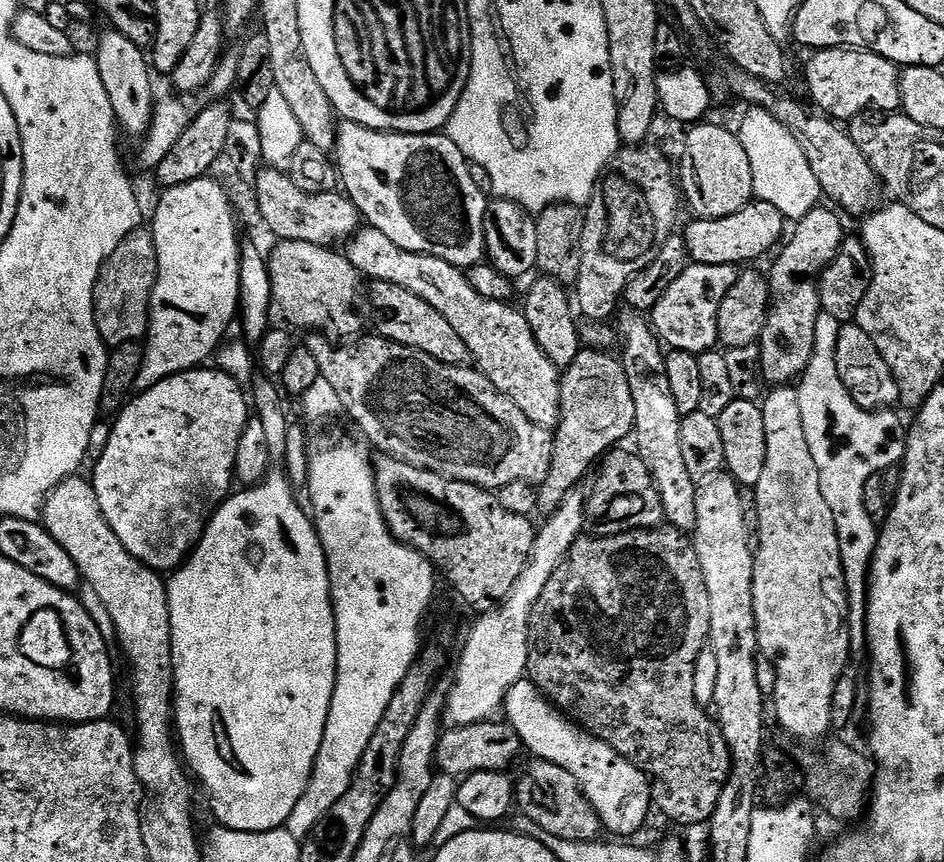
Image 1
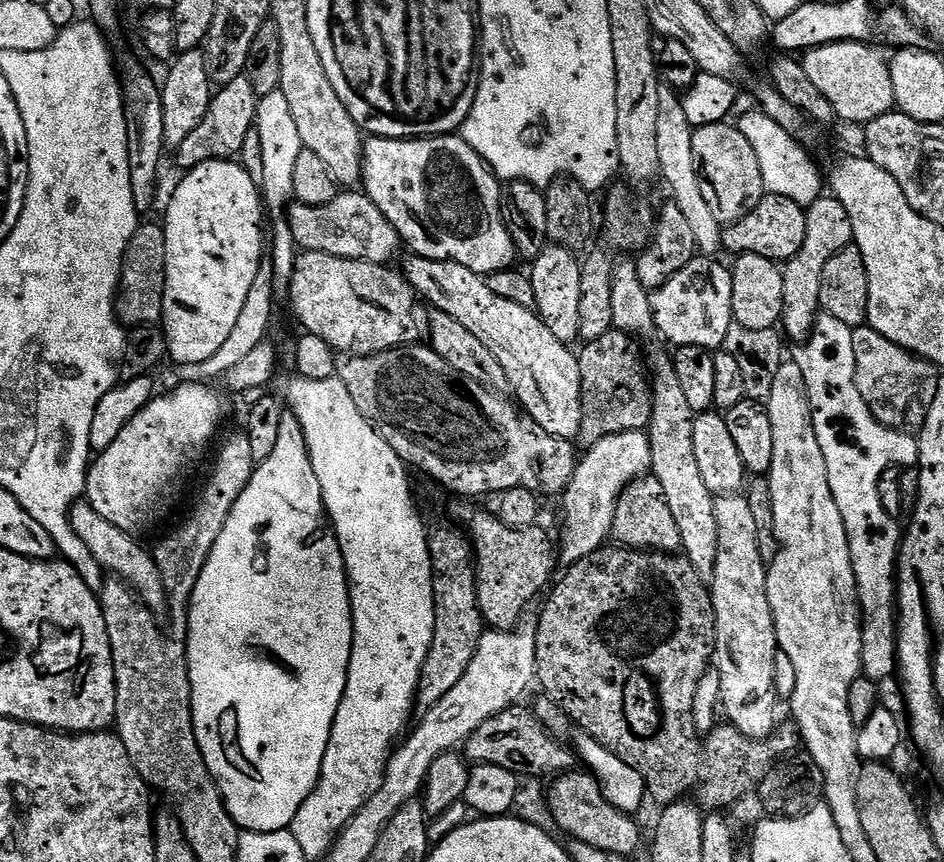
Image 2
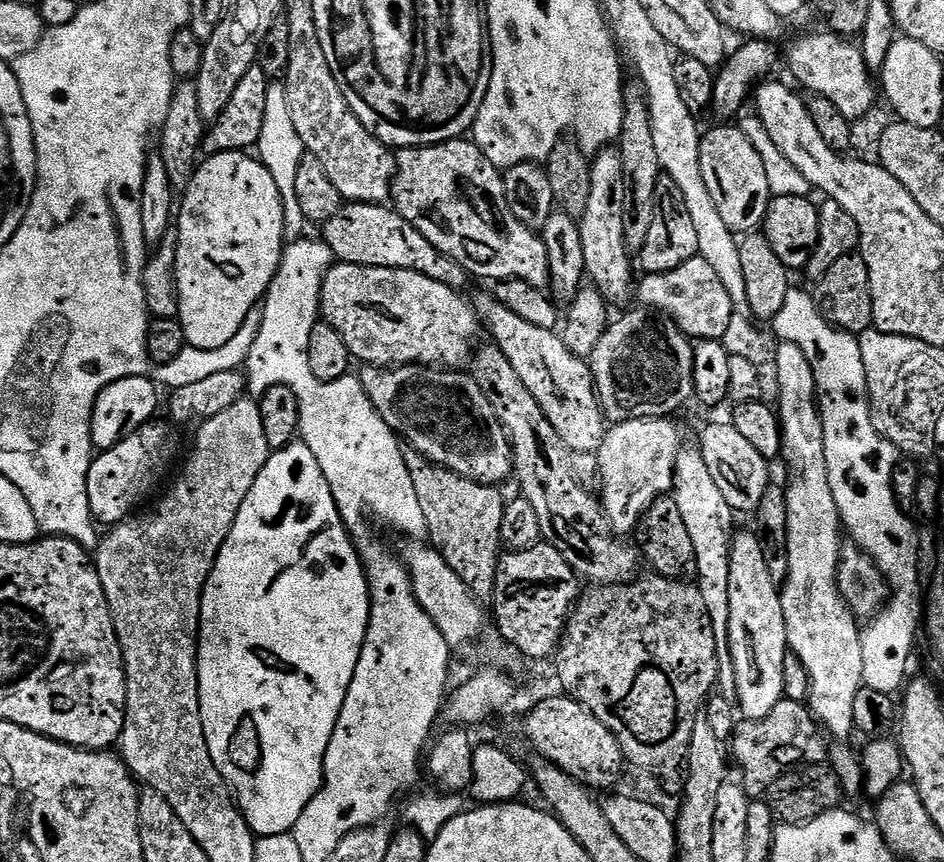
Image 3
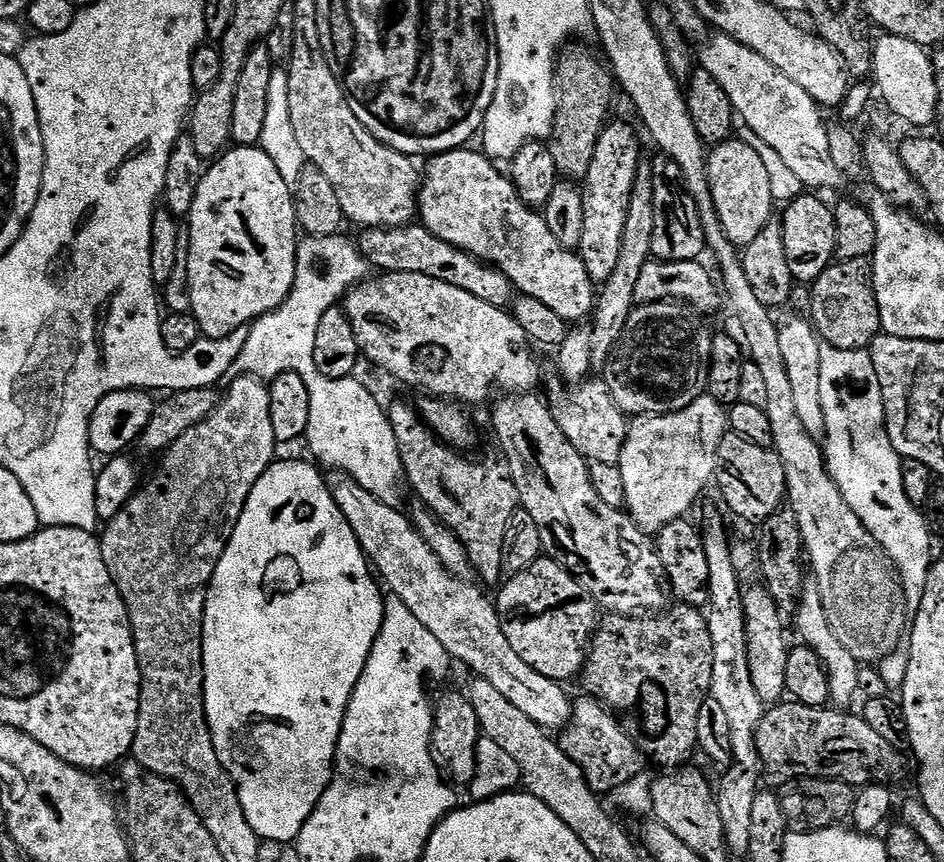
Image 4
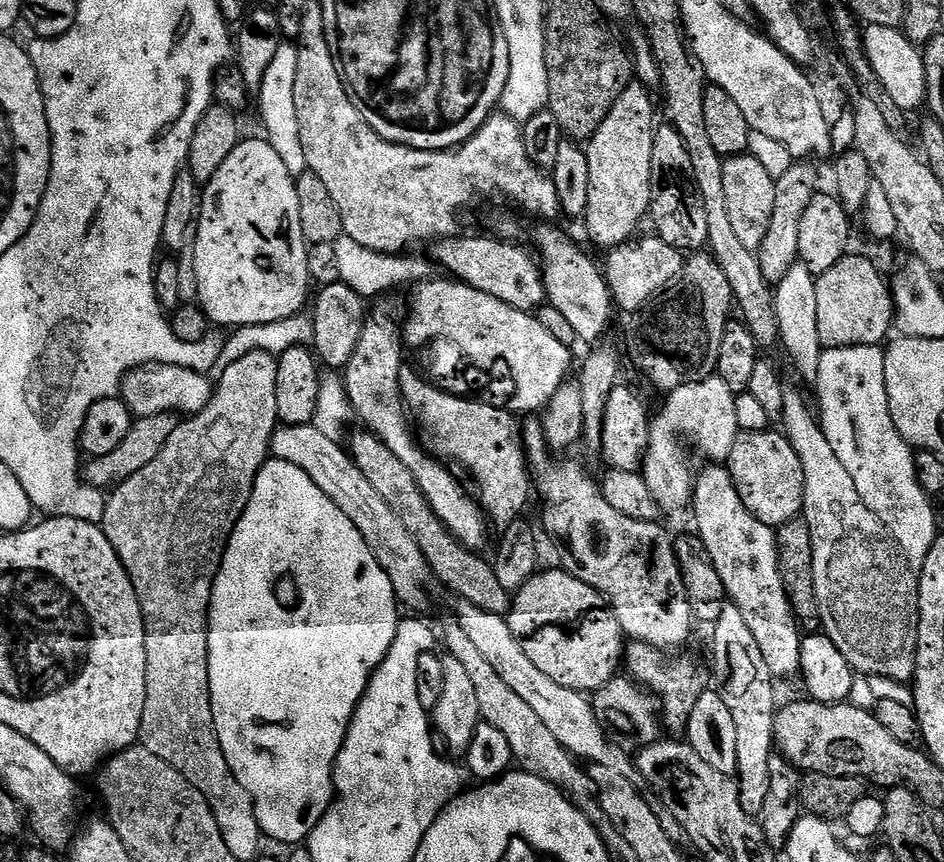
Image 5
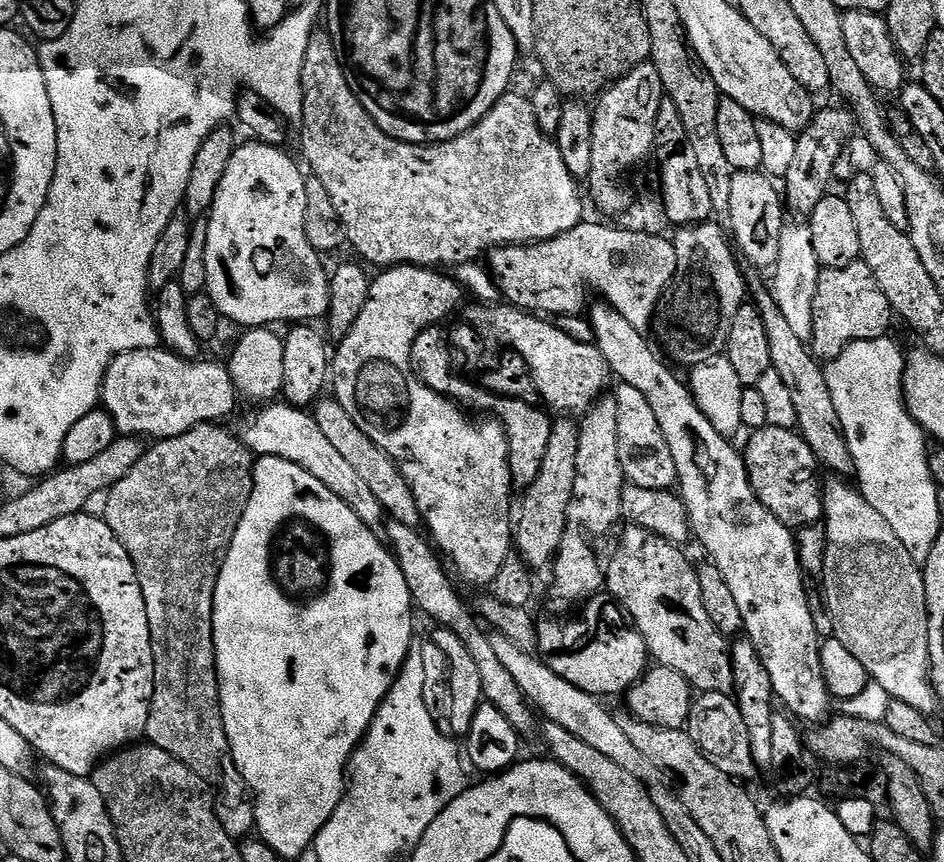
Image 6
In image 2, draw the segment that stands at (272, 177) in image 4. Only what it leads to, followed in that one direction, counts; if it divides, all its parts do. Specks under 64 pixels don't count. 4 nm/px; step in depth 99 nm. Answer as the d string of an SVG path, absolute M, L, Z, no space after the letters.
M235 159L211 160L202 162L202 166L189 168L183 173L180 185L172 192L172 197L168 200L168 209L164 212L162 227L166 242L166 262L165 262L165 294L164 294L164 315L162 319L162 331L164 342L168 347L166 356L170 361L177 360L177 365L205 362L213 358L223 345L226 338L230 337L230 332L238 323L238 314L242 313L242 306L246 304L246 296L250 291L250 286L254 283L254 278L258 274L261 260L266 256L266 228L263 228L266 221L266 209L262 203L261 189L250 178L243 166Z

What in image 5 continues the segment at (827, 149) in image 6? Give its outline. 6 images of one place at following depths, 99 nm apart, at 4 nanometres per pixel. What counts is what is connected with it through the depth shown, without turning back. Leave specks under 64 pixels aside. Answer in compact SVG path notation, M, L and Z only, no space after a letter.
M792 162L781 176L775 177L776 197L774 198L774 218L770 220L770 230L762 240L760 251L756 253L769 284L775 286L790 274L790 270L800 260L798 250L798 226L802 226L802 214L806 214L806 206L810 206L814 195L812 183L816 180L816 168L812 162Z

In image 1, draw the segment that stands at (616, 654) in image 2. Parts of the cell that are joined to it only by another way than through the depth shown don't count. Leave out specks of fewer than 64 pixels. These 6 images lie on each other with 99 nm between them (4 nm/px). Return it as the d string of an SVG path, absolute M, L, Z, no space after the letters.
M653 526L651 528L635 528L632 532L623 532L617 536L602 536L592 534L589 540L580 538L564 556L554 574L550 575L550 580L542 589L542 594L539 595L537 602L533 606L533 612L529 618L529 656L527 667L527 679L531 680L569 720L577 723L580 727L589 732L591 736L596 736L602 742L606 742L606 746L610 746L618 754L622 754L622 758L626 758L639 770L648 777L648 782L652 790L652 803L655 811L661 812L668 820L673 820L676 824L701 824L707 825L714 814L714 806L718 806L718 798L722 794L724 784L728 780L728 775L732 773L732 755L726 746L726 738L722 738L720 733L720 725L716 723L711 715L708 716L705 709L698 702L698 698L694 698L694 666L698 660L698 654L709 643L708 635L710 634L710 593L706 591L706 578L702 578L702 566L698 562L698 554L696 553L696 545L685 533L681 532L676 526Z

